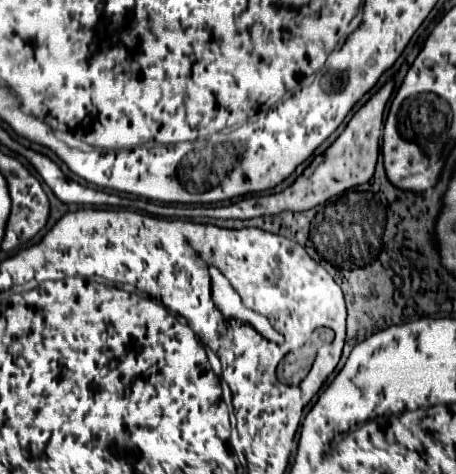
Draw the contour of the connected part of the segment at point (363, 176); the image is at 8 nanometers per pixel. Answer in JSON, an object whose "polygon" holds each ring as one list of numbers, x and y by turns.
{"polygon":[[392,82,384,84,366,104,362,110,358,110,352,120,348,122,346,130,338,136,338,140,328,146,328,150,322,156,316,156,312,164,302,172,302,176,296,178,296,182,288,188,284,188,278,194,268,194,268,196,252,196,244,198,236,204,222,206,222,208,178,208,178,206,164,206,164,204,154,204,154,202,140,202,140,200,130,200,130,208,150,212,154,216,162,218,222,218,222,220,250,220,256,216,276,216,280,212,304,212,310,210,318,204,324,204,328,200,340,194,356,188,364,182,368,182,374,174,374,166,378,160,378,148,380,148,380,134,382,134,382,114,384,106,392,94]]}

